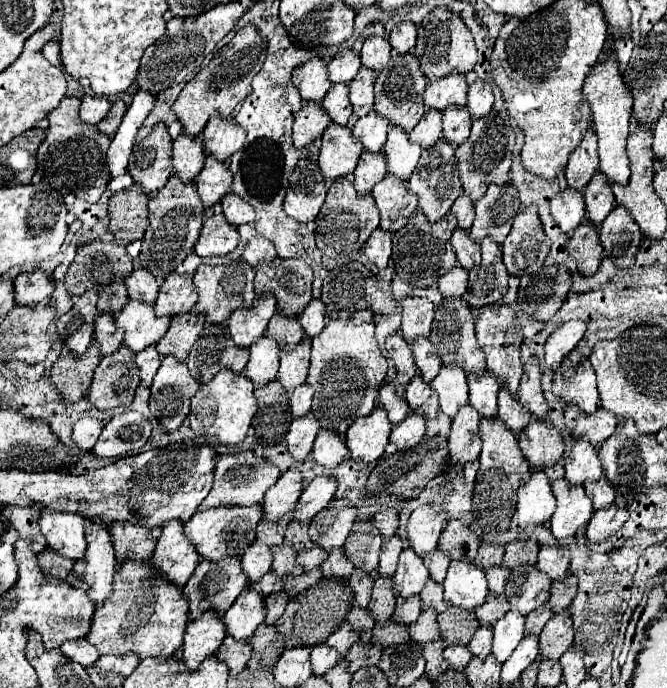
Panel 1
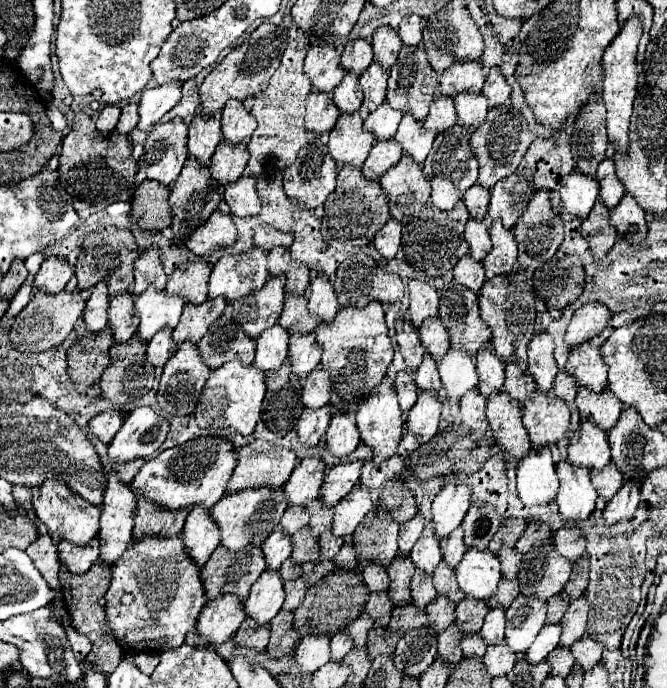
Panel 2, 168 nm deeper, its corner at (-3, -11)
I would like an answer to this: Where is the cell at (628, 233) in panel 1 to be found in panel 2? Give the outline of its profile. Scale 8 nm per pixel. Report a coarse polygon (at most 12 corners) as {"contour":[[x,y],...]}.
{"contour":[[633,196],[611,210],[617,234],[639,244],[647,234],[647,216]]}

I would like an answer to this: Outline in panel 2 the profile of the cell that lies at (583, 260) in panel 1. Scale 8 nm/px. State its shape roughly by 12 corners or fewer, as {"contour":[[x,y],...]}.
{"contour":[[601,200],[583,220],[583,238],[603,258],[617,240]]}

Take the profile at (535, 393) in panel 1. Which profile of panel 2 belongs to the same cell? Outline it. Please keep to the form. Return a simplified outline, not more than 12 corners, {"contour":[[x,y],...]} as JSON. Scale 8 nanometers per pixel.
{"contour":[[547,332],[531,338],[529,372],[539,392],[553,388],[559,372],[553,338]]}

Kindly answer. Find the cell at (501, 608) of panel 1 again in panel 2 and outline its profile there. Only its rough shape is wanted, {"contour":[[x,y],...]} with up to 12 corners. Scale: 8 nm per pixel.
{"contour":[[501,580],[489,608],[507,608],[519,594],[519,580]]}

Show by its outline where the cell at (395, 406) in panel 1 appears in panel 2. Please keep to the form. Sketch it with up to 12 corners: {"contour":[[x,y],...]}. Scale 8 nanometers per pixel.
{"contour":[[411,370],[395,378],[401,410],[409,412],[417,400]]}

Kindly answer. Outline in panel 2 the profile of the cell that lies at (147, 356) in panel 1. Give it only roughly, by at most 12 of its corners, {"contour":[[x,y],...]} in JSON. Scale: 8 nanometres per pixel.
{"contour":[[171,328],[157,332],[147,346],[147,360],[153,366],[177,352]]}

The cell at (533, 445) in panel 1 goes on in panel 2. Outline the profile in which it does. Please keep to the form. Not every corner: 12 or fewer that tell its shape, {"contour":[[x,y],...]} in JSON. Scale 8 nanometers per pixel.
{"contour":[[533,392],[523,424],[535,448],[567,438],[563,398]]}

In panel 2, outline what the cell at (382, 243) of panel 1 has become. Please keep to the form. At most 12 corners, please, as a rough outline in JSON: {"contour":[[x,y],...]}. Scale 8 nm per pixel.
{"contour":[[389,220],[375,234],[375,248],[389,260],[401,246],[401,224]]}

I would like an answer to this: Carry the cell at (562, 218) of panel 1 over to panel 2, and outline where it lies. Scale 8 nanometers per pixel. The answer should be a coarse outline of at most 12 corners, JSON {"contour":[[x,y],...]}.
{"contour":[[573,170],[561,200],[569,214],[587,218],[597,196],[595,176]]}

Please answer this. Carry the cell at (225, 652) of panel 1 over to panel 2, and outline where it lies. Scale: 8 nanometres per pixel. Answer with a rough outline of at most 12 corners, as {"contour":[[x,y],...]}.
{"contour":[[247,616],[235,634],[245,648],[265,650],[269,622],[255,624]]}

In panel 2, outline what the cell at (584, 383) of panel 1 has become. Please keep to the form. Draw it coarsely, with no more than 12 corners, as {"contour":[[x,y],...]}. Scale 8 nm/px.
{"contour":[[593,340],[575,346],[565,368],[579,386],[601,392],[607,364]]}

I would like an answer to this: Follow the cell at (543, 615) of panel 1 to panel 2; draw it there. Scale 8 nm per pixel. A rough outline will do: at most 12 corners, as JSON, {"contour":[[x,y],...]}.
{"contour":[[567,594],[553,596],[547,622],[559,622],[569,606]]}

